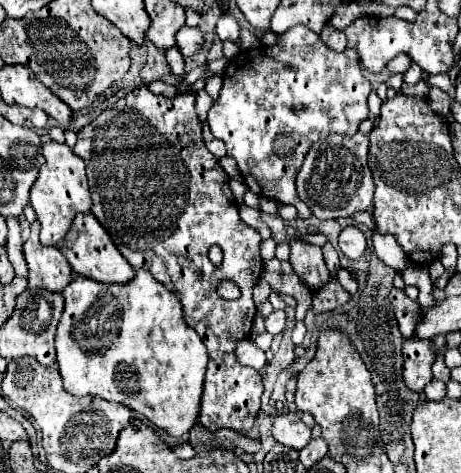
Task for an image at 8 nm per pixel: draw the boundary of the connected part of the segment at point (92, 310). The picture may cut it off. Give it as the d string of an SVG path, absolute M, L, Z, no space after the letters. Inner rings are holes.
M135 269L135 277L125 285L99 283L89 277L75 275L63 289L65 311L57 325L55 349L63 385L73 395L97 395L105 401L127 405L139 411L155 427L173 437L187 433L199 417L199 401L203 393L203 375L207 369L207 349L201 337L183 321L181 303L169 293L149 271ZM79 345L107 345L103 349L85 351Z

